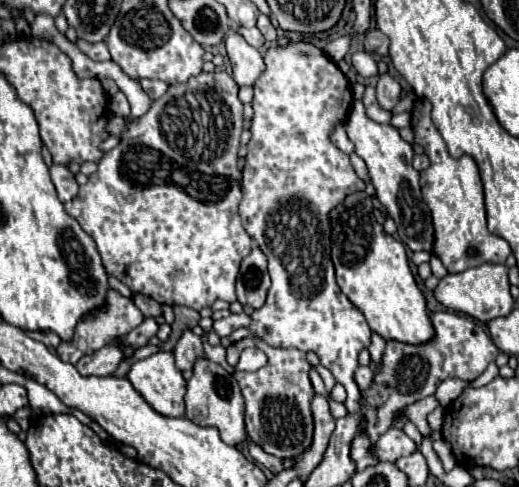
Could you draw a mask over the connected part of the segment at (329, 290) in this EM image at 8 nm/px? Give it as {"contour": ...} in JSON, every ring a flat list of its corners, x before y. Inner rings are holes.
{"contour":[[290,43,288,47,270,47,264,55,264,63,266,63,266,69,262,71,262,75,256,79,254,83,254,99,252,99,252,107,254,107,254,117,252,117,252,127,250,127,250,141,248,141,248,155,246,155,246,165,242,169,242,191,244,191,244,197,242,197,242,203,240,203,240,217,244,219,244,229,248,231,248,235,256,241,256,245,262,249,262,253,268,257,268,273,270,273,270,279,272,279,272,287,268,291,268,299,264,303,264,307,256,309,252,313,252,323,250,323,250,331,260,337,262,341,266,341,270,347,296,347,300,351,314,351,322,365,328,367,332,371,332,375,336,377,336,381,340,385,344,385,348,397,346,397,346,409,348,413,358,413,360,411,360,403,362,403,362,393,354,381,354,371,358,369,358,353,362,349,368,349,370,345,370,327,364,319,364,315,346,299,346,295,342,295,336,279,334,279,334,265,332,265,332,259,330,259,330,211,336,209,344,199,346,195,350,193,356,193,356,191,362,191,366,185,362,179,358,179,354,167,350,165,350,159,346,153,342,153,332,141,330,141,330,133,334,131,336,125,342,125,346,121,346,115,352,107,352,89,350,89,350,83,348,79,344,77,344,73,336,67,336,63,332,63,320,49,316,49,314,45,310,43],[290,199,298,199,298,201,304,201,308,205,310,211,282,211,282,207,286,207,286,203]]}

